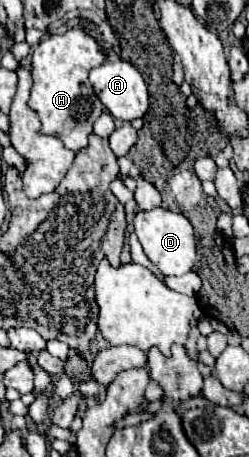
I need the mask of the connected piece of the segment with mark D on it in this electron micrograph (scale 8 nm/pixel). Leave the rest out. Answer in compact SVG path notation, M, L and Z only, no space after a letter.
M164 208L138 212L134 220L134 228L146 256L150 258L150 262L158 266L158 270L164 276L182 276L192 270L194 260L196 260L196 238L194 238L192 224L182 214L176 214Z

